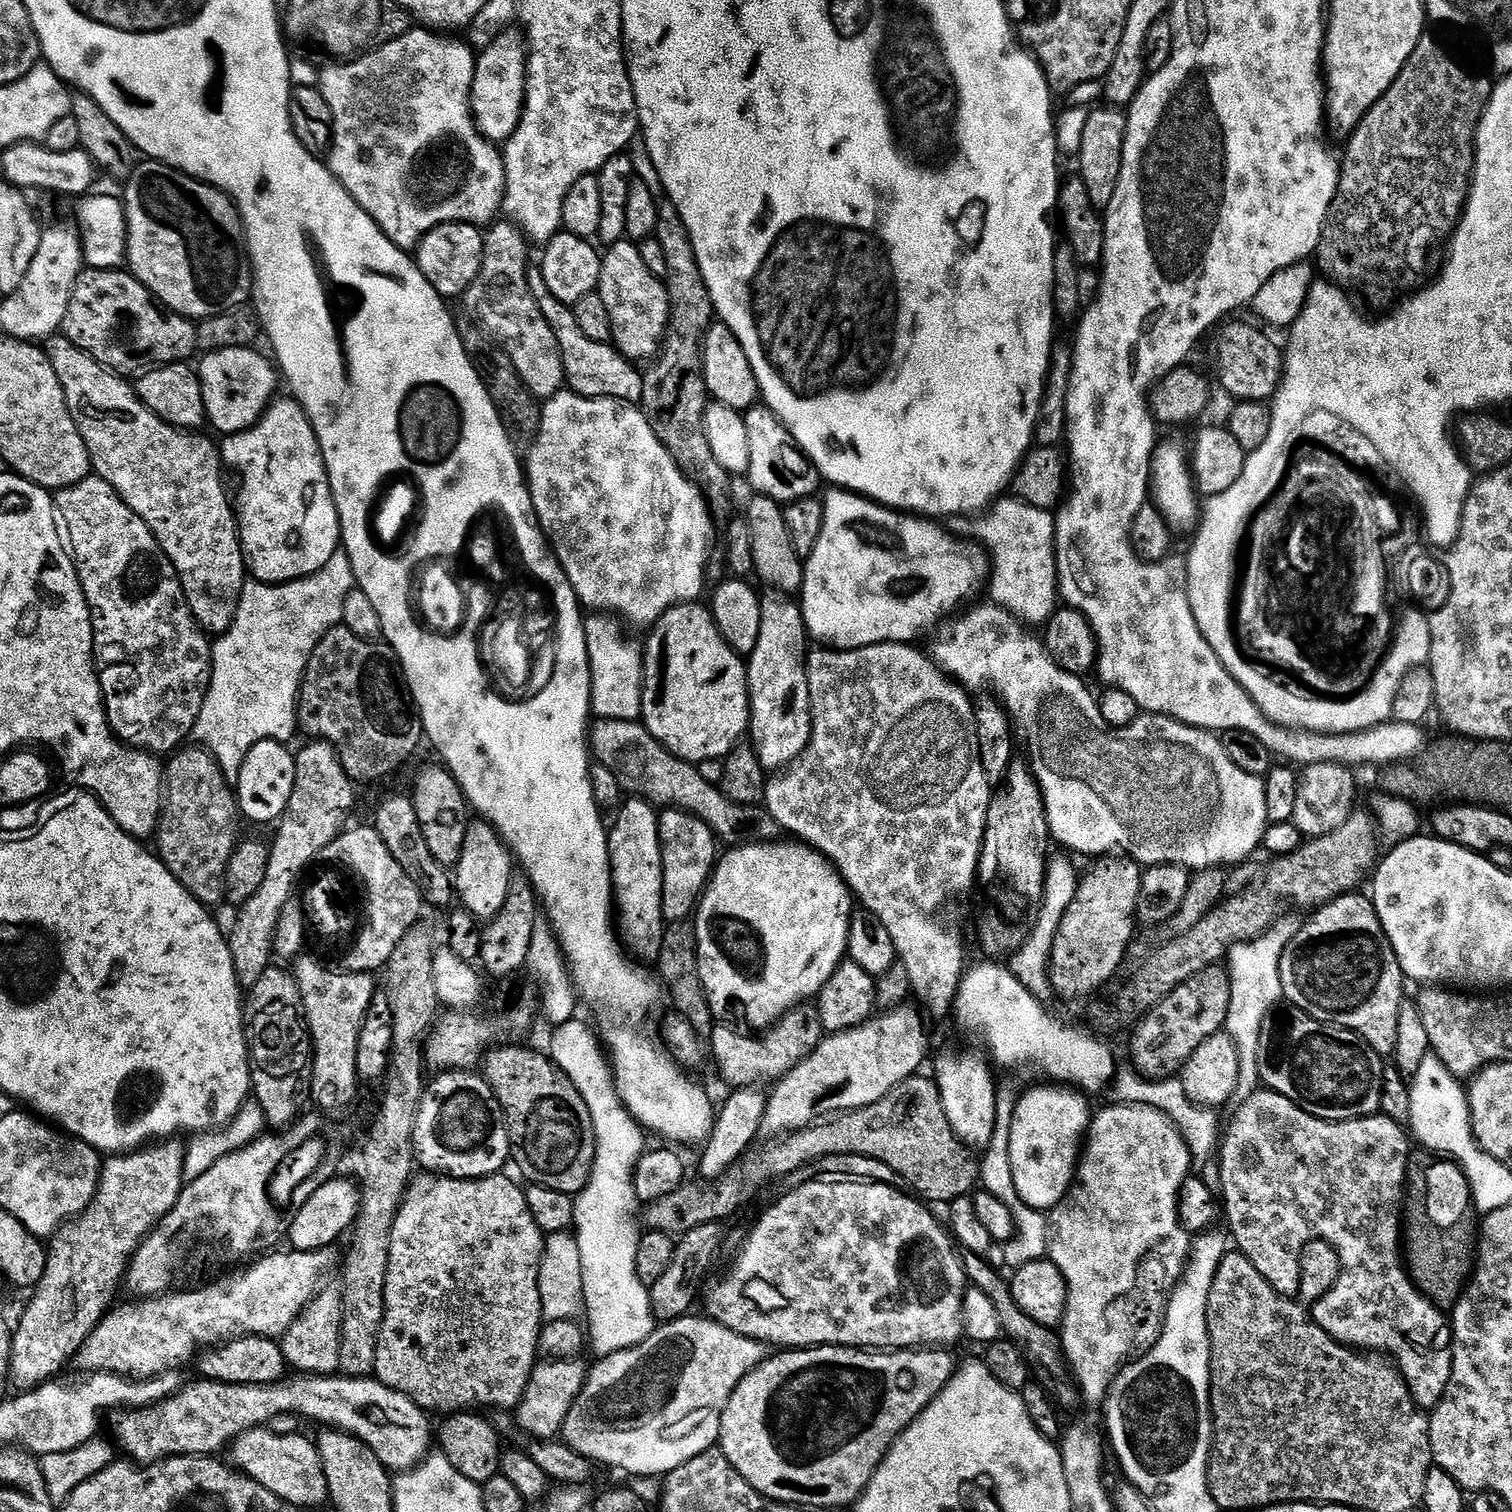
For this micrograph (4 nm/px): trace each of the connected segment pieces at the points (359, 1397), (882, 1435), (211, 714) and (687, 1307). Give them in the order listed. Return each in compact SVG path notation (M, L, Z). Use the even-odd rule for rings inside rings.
M336 1374L296 1379L272 1385L200 1380L177 1397L167 1397L148 1409L121 1413L114 1424L117 1445L122 1446L135 1463L144 1466L176 1456L217 1455L228 1442L230 1444L255 1428L269 1425L274 1418L290 1413L305 1416L308 1420L321 1420L324 1426L357 1436L374 1450L385 1468L396 1474L407 1474L429 1459L433 1451L429 1413L406 1394L386 1387L375 1378Z
M824 1344L820 1348L801 1348L799 1350L784 1350L776 1356L771 1355L768 1360L760 1364L743 1382L736 1388L732 1395L728 1409L724 1411L724 1431L720 1433L719 1447L722 1454L734 1466L734 1470L744 1481L760 1492L764 1497L781 1504L790 1504L804 1508L844 1508L855 1505L868 1483L874 1478L874 1474L880 1469L884 1457L892 1451L892 1445L904 1435L908 1425L913 1420L924 1415L928 1407L940 1397L940 1392L952 1380L958 1371L958 1363L948 1350L861 1350L859 1348L842 1348L834 1344ZM852 1384L856 1388L877 1388L884 1392L884 1397L873 1406L872 1409L864 1408L859 1412L852 1408Z
M329 566L323 572L307 577L303 580L292 580L288 584L261 584L259 580L252 578L245 583L242 594L240 595L240 605L236 611L234 622L230 626L230 630L225 632L211 645L211 680L208 683L208 689L204 694L204 705L200 711L200 716L196 719L194 736L200 740L207 751L216 757L216 761L220 763L220 768L229 781L236 782L240 779L240 769L244 766L244 760L248 757L248 752L256 744L261 744L263 740L279 740L281 742L291 741L291 736L298 732L298 709L300 707L300 689L304 686L304 673L308 670L308 662L312 659L313 652L316 651L320 641L337 627L344 619L345 601L350 596L348 590L347 575L339 576L335 572L335 567Z
M713 1222L698 1226L679 1237L672 1261L662 1274L661 1280L650 1288L652 1305L661 1321L678 1320L693 1311L692 1303L695 1302L696 1295L699 1294L700 1287L703 1286L704 1279L707 1278L708 1271L716 1260L716 1255L724 1248L724 1228L723 1223Z

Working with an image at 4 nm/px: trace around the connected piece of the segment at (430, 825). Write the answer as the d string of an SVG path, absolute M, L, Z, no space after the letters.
M443 766L432 768L416 784L416 797L411 797L415 819L420 823L426 843L438 863L455 866L464 850L466 834L470 823L470 805L464 798L464 791L458 786L451 772Z

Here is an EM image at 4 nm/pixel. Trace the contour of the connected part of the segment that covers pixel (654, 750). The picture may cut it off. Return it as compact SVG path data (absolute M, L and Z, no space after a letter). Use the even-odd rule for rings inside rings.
M597 719L595 723L590 728L591 751L626 791L652 804L688 812L708 824L721 841L727 842L734 836L734 824L742 818L742 807L731 799L727 791L720 789L719 792L700 773L703 771L697 765L678 759L648 733L643 723L635 719Z

